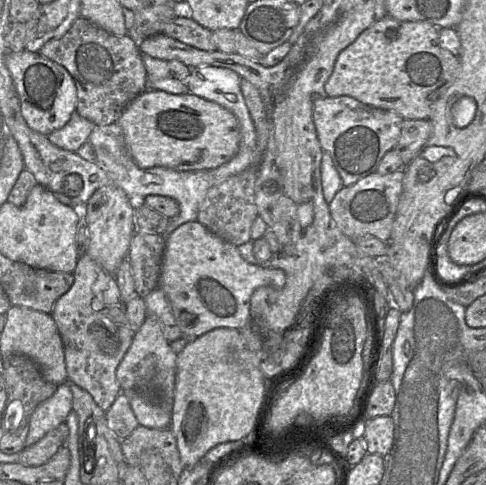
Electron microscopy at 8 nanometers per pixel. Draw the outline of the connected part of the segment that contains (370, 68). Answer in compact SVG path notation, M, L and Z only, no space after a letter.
M385 16L340 52L324 90L328 97L349 96L367 106L394 112L404 120L428 120L432 105L454 81L458 70L458 57L440 46L436 26Z

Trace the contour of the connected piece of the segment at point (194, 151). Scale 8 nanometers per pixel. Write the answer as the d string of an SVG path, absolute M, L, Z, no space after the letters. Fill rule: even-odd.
M147 89L128 105L116 123L123 130L128 154L141 169L212 170L229 162L239 148L236 117L215 102L191 93L174 95Z

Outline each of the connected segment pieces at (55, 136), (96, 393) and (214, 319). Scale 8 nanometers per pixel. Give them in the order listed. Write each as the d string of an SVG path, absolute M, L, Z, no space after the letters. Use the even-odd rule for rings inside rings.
M74 112L68 123L63 128L50 133L48 139L56 147L75 153L88 141L95 127L92 122Z
M86 253L78 258L73 276L72 286L56 300L51 312L63 342L67 382L89 392L106 412L122 391L116 370L131 345L134 332L129 326L115 275L106 272Z
M197 221L181 225L166 238L158 288L163 291L170 303L182 338L188 341L193 341L217 328L242 329L251 322L250 299L253 292L262 286L282 289L285 284L286 275L283 270L247 263L236 246L221 239Z

